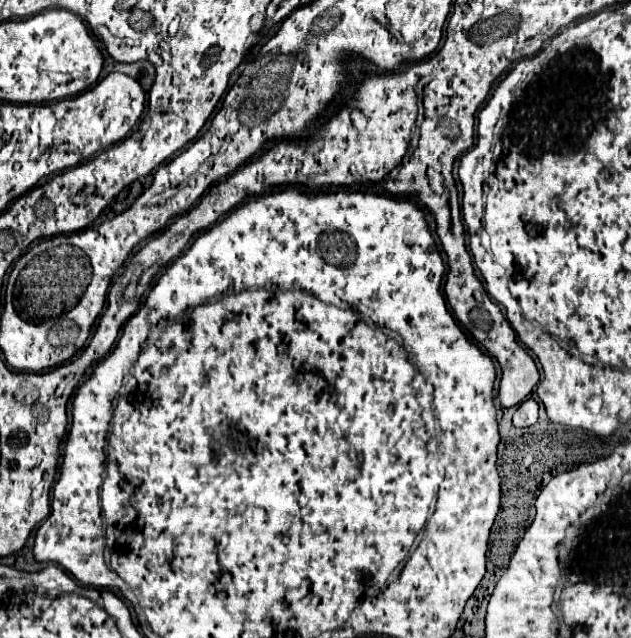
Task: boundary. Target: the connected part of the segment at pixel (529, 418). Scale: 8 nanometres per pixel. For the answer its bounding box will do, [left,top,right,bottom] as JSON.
[513,398,539,428]

